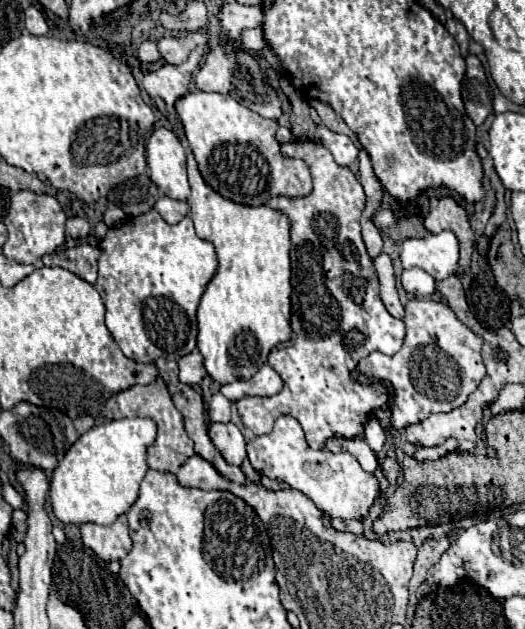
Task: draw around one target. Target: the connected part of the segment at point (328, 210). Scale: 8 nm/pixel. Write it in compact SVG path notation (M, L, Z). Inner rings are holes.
M292 140L280 146L284 158L300 158L308 164L312 174L312 192L298 198L274 196L270 200L272 208L282 210L290 220L292 234L292 336L288 342L280 342L272 348L268 364L284 380L284 388L276 396L246 396L236 402L238 414L256 436L270 434L278 416L292 416L300 422L308 446L314 450L324 448L324 442L332 436L354 438L362 434L362 422L380 406L388 404L388 390L384 384L362 386L350 378L350 370L358 364L362 356L378 350L384 354L396 354L404 342L404 322L390 316L378 296L378 280L372 258L366 252L362 234L360 234L360 216L364 212L366 196L352 174L350 168L340 166L334 156L318 142L312 140Z

